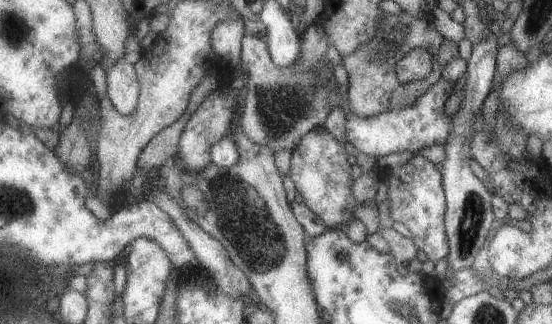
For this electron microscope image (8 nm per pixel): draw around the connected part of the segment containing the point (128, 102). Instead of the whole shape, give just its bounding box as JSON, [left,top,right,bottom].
[106,57,141,117]

